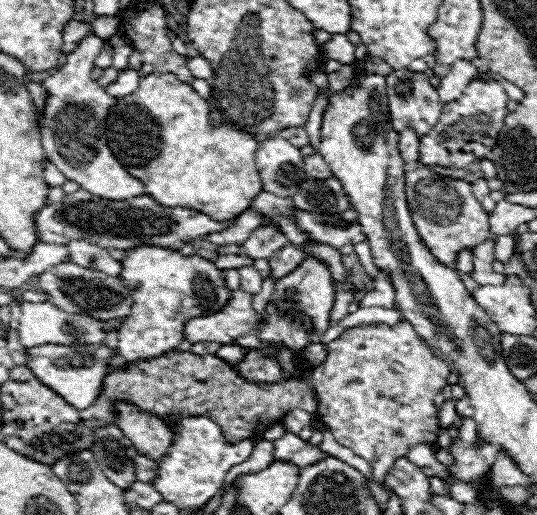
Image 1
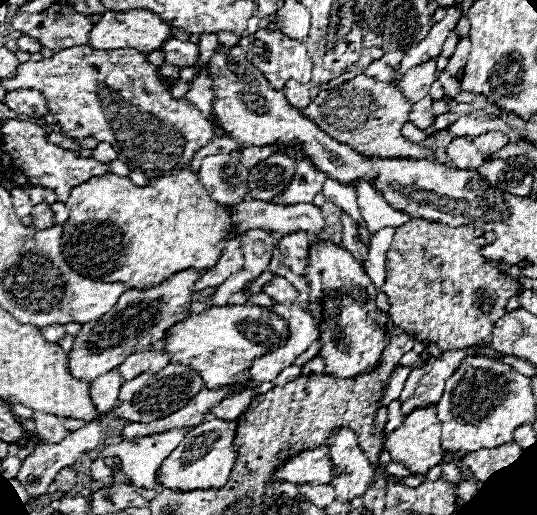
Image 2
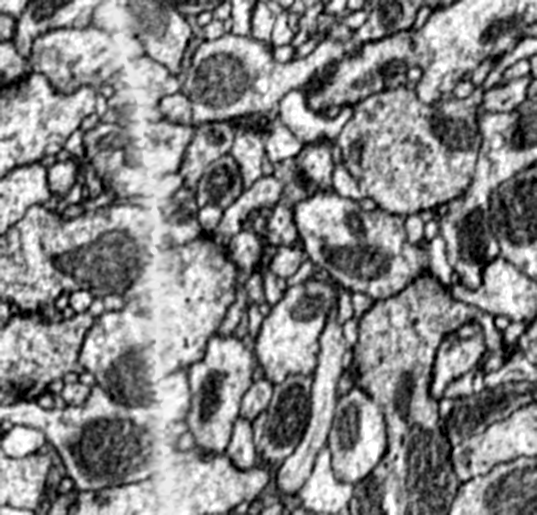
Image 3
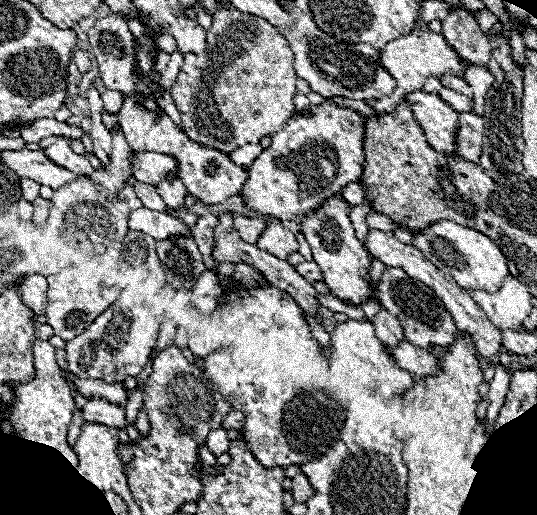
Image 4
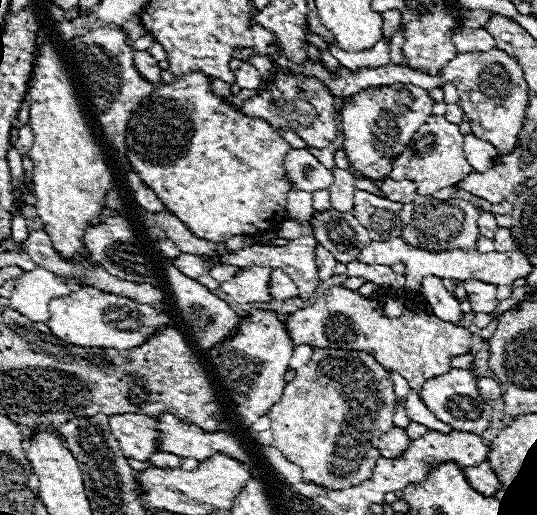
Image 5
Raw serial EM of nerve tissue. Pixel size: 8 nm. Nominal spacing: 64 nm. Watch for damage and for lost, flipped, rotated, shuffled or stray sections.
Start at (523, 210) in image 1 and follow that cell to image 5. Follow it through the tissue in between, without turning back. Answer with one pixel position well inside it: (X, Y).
(483, 295)

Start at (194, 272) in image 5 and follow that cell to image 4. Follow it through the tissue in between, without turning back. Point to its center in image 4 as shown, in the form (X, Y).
(310, 270)

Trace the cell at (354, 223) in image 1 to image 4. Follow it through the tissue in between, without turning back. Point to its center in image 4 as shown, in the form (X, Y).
(161, 225)

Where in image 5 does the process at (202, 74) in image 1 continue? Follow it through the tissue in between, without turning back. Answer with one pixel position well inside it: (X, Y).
(246, 77)

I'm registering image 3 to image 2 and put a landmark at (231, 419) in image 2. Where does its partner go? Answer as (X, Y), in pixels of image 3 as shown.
(350, 395)

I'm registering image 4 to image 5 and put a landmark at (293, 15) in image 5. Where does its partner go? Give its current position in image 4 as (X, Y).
(152, 482)

